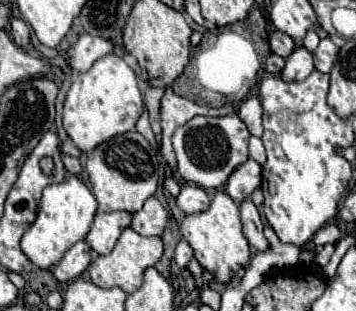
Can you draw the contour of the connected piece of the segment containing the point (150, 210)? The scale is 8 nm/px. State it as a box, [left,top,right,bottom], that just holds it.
[132,197,168,235]

